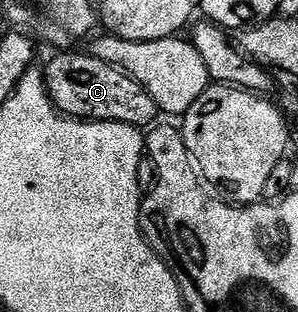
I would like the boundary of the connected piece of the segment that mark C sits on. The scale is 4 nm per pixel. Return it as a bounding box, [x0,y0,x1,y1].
[44,52,160,127]

